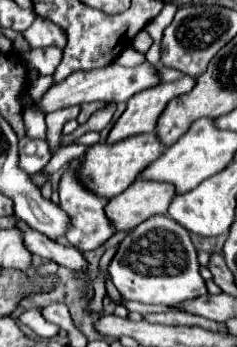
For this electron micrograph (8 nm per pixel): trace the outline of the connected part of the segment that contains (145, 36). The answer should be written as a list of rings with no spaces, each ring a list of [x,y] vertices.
[[[146,30],[138,32],[136,38],[134,38],[134,48],[136,48],[138,52],[146,52],[150,46],[152,46],[152,38],[150,38],[150,34],[148,34]]]

